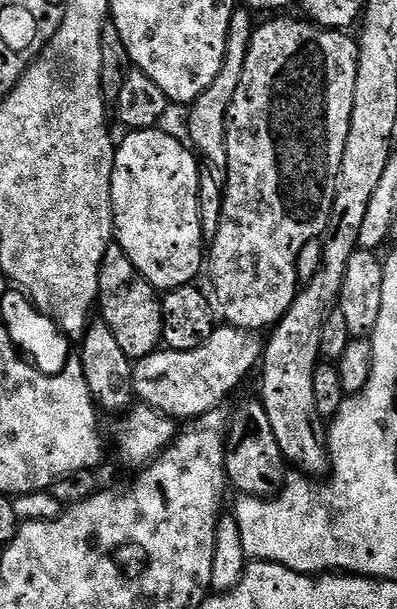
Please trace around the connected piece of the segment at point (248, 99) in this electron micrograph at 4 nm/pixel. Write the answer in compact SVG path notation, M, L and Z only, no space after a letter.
M270 17L270 18L267 18L267 19L270 19L270 20L268 20L268 21L267 21L267 23L266 23L266 24L264 24L264 25L263 25L263 27L258 27L258 28L256 28L256 29L255 29L255 31L252 31L252 34L251 34L251 35L250 35L250 48L249 48L249 49L248 49L248 53L247 53L247 54L246 54L246 60L245 60L245 61L244 61L244 73L243 73L243 74L242 74L242 76L241 76L241 77L240 77L240 85L239 85L239 86L238 86L238 88L237 88L237 89L236 89L236 97L235 97L235 98L234 98L234 100L233 100L233 101L232 101L232 105L231 105L231 106L230 106L230 117L229 117L229 120L228 120L228 122L227 122L227 124L226 124L226 161L225 161L225 164L224 164L224 170L226 170L226 171L227 171L227 175L226 175L226 196L224 196L224 197L223 197L223 199L222 199L222 220L220 220L220 221L219 221L219 223L218 223L218 232L216 232L216 233L215 233L215 235L214 235L214 244L212 244L212 245L211 245L211 247L210 247L210 244L209 244L209 247L208 247L208 275L209 275L209 271L210 271L210 279L211 279L211 281L212 281L212 282L214 282L214 295L215 295L215 296L214 296L214 295L213 295L213 298L214 298L214 299L215 299L215 300L216 300L216 303L217 303L217 299L216 299L216 298L218 298L218 303L219 303L219 305L220 305L220 306L222 306L222 315L223 315L223 317L224 317L224 318L226 318L226 319L223 319L223 320L225 320L225 322L226 322L226 323L227 323L227 324L229 324L229 326L231 326L231 327L243 327L243 328L245 328L245 330L246 330L246 331L252 331L252 332L255 332L255 333L262 333L262 332L265 332L265 330L264 330L264 329L265 329L265 327L267 327L267 329L270 329L270 328L273 328L273 327L274 327L274 326L275 326L275 325L277 325L277 324L278 324L278 323L279 323L279 322L281 322L281 320L282 320L282 318L283 318L283 317L284 317L284 316L285 316L285 315L286 315L286 314L287 314L287 313L288 313L288 311L289 311L289 309L290 309L290 307L291 307L291 306L292 306L292 304L293 304L293 301L294 301L294 299L295 299L295 298L296 298L296 297L297 297L297 295L298 295L298 293L299 293L299 290L300 290L300 282L299 282L299 283L298 283L298 258L300 258L300 257L301 257L301 255L302 255L302 250L304 250L304 249L305 249L305 247L306 247L306 246L308 246L308 245L309 245L309 243L310 243L310 242L312 242L312 241L313 241L313 239L316 239L316 241L318 241L318 240L321 240L321 239L322 239L322 238L323 238L323 235L324 235L324 233L325 233L325 231L326 231L326 226L327 226L327 225L328 225L328 223L329 223L329 215L330 215L330 214L331 214L331 213L333 213L333 212L334 212L334 209L333 209L333 201L334 201L334 199L335 199L335 198L336 198L336 196L337 196L337 193L338 193L338 185L339 185L339 182L340 182L340 176L341 176L341 174L342 174L342 162L343 162L343 161L344 161L344 149L345 149L345 148L346 148L346 142L347 142L347 141L348 141L348 129L349 129L349 128L350 128L350 122L351 122L351 121L352 121L352 109L353 109L353 108L354 108L354 94L355 94L355 93L356 93L356 77L357 77L357 76L358 76L358 43L357 43L357 42L356 42L356 39L355 39L355 36L354 36L354 39L353 39L353 37L352 37L352 36L350 36L350 33L347 33L347 32L346 32L346 31L345 31L345 30L342 30L342 29L337 29L337 30L338 30L338 31L329 31L329 29L328 29L328 28L326 28L326 25L319 25L319 24L318 24L318 23L317 23L317 22L314 22L314 21L309 21L309 22L310 22L310 23L305 23L305 21L304 21L304 20L302 20L302 19L278 19L278 18L282 18L282 17Z

